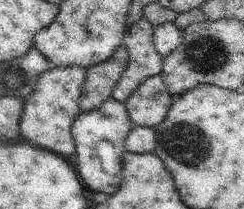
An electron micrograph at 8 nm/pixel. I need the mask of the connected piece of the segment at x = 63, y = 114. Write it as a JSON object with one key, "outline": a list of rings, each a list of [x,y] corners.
{"outline":[[[83,66],[55,67],[39,78],[34,94],[26,101],[26,114],[22,123],[23,140],[45,148],[68,159],[75,159],[78,143],[74,136],[74,125],[85,113],[82,97],[90,68]]]}

